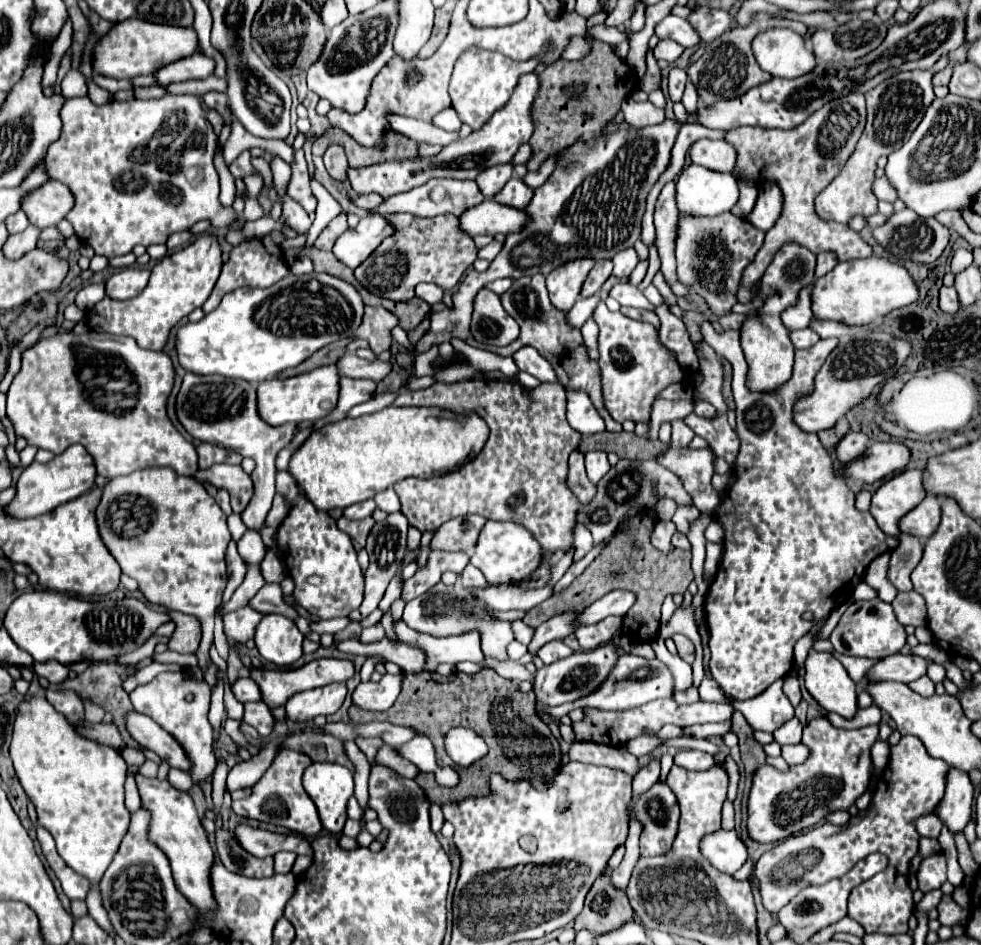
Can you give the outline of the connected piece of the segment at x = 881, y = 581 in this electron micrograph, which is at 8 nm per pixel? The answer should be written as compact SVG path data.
M883 554L883 556L875 558L875 560L869 564L869 568L867 568L865 576L863 576L863 582L867 582L867 584L877 592L877 596L879 596L881 600L893 602L899 592L897 592L895 586L891 586L891 582L887 580L887 564L889 564L889 554Z

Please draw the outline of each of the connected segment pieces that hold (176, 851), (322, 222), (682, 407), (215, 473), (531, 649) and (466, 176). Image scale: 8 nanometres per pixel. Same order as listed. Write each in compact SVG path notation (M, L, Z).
M141 774L135 776L135 782L139 788L139 796L141 796L141 808L151 814L149 838L169 858L177 888L189 902L197 906L199 912L213 910L215 900L213 900L213 892L209 884L209 868L211 868L215 852L209 846L205 828L201 826L201 820L197 816L191 796L175 790L169 782L159 782L155 778L147 778Z
M311 178L311 190L313 190L313 196L317 198L317 210L315 210L315 220L313 220L313 226L307 234L307 247L313 246L317 239L317 234L323 230L323 226L327 226L341 210L341 206L337 204L337 200L315 180Z
M658 399L654 402L649 422L647 438L658 439L658 431L663 422L672 422L676 419L684 419L693 413L694 404L692 399L687 400L666 400Z
M215 464L207 470L197 470L195 480L201 484L211 484L215 488L227 488L231 494L231 506L235 514L241 514L253 496L251 478L243 472L241 466Z
M567 612L567 614L559 614L559 616L553 616L551 620L543 622L543 624L535 630L531 642L527 644L527 652L529 652L529 654L537 654L543 644L547 644L547 642L551 642L551 640L563 640L565 636L573 634L573 632L575 632L573 618L575 618L575 614L573 614L573 612Z
M525 74L521 76L515 94L511 96L509 104L493 114L493 118L477 132L471 132L467 138L457 138L449 146L445 146L437 156L433 158L417 158L417 160L385 160L375 166L365 168L349 168L347 178L351 182L351 188L357 194L369 194L377 192L383 198L389 198L399 192L407 192L415 186L421 186L423 182L431 178L459 178L459 180L475 180L477 174L489 166L511 162L515 152L521 144L525 144L533 134L533 122L531 122L531 102L537 94L539 80L537 74Z

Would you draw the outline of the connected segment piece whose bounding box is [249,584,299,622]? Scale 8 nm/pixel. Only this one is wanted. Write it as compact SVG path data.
M265 584L249 602L249 606L261 614L267 614L267 612L279 612L283 614L285 618L289 620L297 620L299 614L297 610L289 608L285 602L283 602L283 592L279 588L279 584Z

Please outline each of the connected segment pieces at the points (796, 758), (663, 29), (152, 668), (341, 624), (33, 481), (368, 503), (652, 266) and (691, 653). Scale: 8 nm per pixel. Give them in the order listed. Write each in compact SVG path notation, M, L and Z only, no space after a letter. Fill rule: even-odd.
M781 746L781 756L785 758L787 764L801 764L807 760L809 750L799 748L799 746Z
M677 16L663 18L663 22L659 22L655 26L655 36L661 38L661 40L663 38L675 40L677 44L681 44L685 48L691 48L691 46L697 46L699 44L697 32L687 24L685 18L677 18Z
M153 662L150 665L139 669L137 674L134 676L127 678L127 680L123 682L123 688L125 688L125 692L131 692L133 688L149 683L162 672L177 672L182 669L183 668L178 664L162 664L159 662Z
M337 618L337 620L321 620L319 624L311 624L313 632L319 632L319 634L323 634L323 632L337 634L337 632L341 632L341 630L343 630L343 628L347 628L347 626L349 626L349 618Z
M73 444L69 446L63 454L55 456L51 462L47 464L39 464L33 462L31 466L27 466L21 476L19 482L15 486L15 498L3 506L5 514L15 518L15 520L25 520L25 518L33 518L33 516L41 516L51 512L53 508L57 508L63 502L69 502L81 494L85 494L95 482L95 466L93 466L93 458L89 456L89 452L79 446Z
M365 500L365 502L359 502L355 506L349 506L343 510L343 516L349 518L349 520L363 520L367 516L371 516L375 512L375 500Z
M656 243L648 247L649 250L649 268L643 281L638 285L639 290L643 291L652 283L654 275L660 270L661 261L658 256Z
M673 634L673 642L675 642L675 646L677 646L679 656L681 656L685 662L693 664L693 660L695 660L695 646L693 646L693 642L691 642L687 636L681 636L681 634Z

